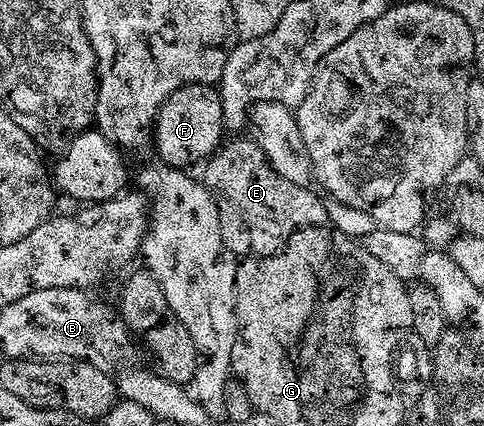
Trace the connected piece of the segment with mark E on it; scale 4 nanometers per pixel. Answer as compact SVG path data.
M254 139L246 140L231 142L228 140L220 144L202 166L204 169L201 180L208 191L215 196L221 219L221 239L225 247L229 247L231 253L243 257L264 257L277 252L287 242L289 235L293 235L298 229L304 229L310 225L328 224L327 201L314 188L289 183L289 179L277 175L265 151L261 151L261 147Z

